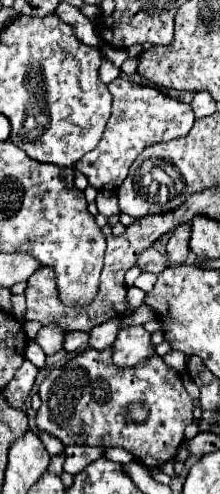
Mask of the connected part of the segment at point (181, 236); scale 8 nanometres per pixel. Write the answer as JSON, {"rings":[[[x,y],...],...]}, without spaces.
{"rings":[[[178,225],[166,245],[166,255],[174,265],[180,265],[186,261],[190,253],[188,241],[190,241],[190,225]]]}

